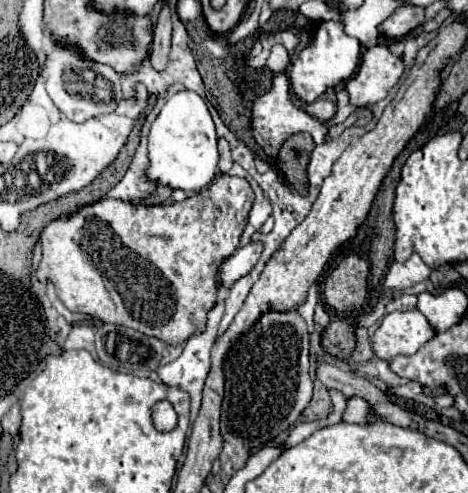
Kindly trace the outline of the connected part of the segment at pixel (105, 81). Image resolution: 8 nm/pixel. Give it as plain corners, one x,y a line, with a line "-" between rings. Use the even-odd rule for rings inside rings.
55,46
53,52
45,60
43,76
45,76
45,86
47,86
47,92
53,100
53,104
71,122
85,122
89,118
111,114
111,112
115,112
117,104
123,98
119,74
111,66
81,60
81,56
75,48

